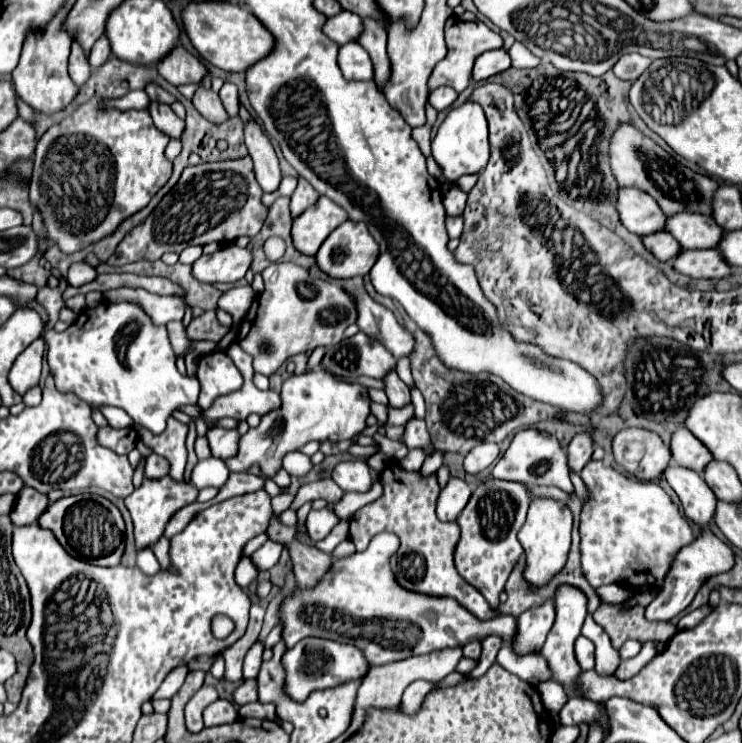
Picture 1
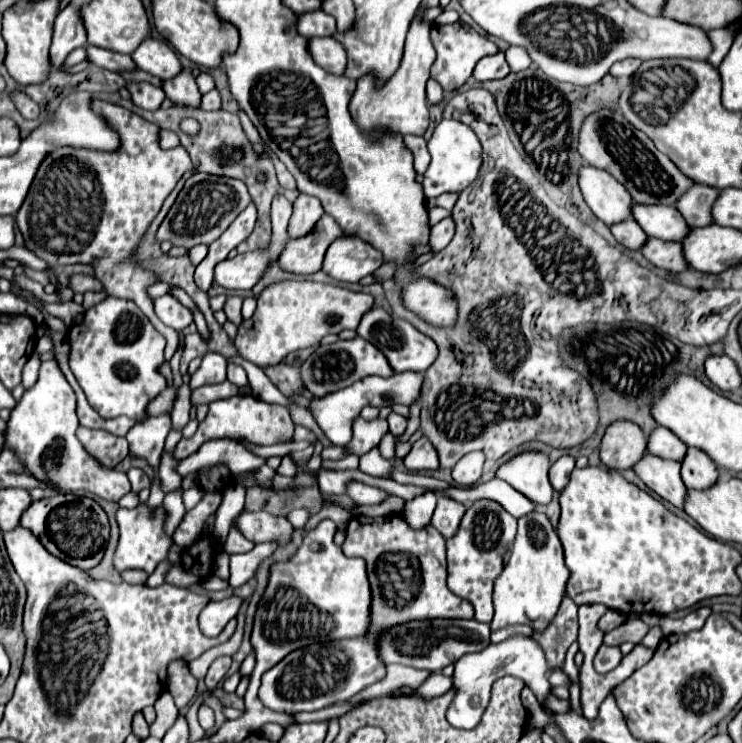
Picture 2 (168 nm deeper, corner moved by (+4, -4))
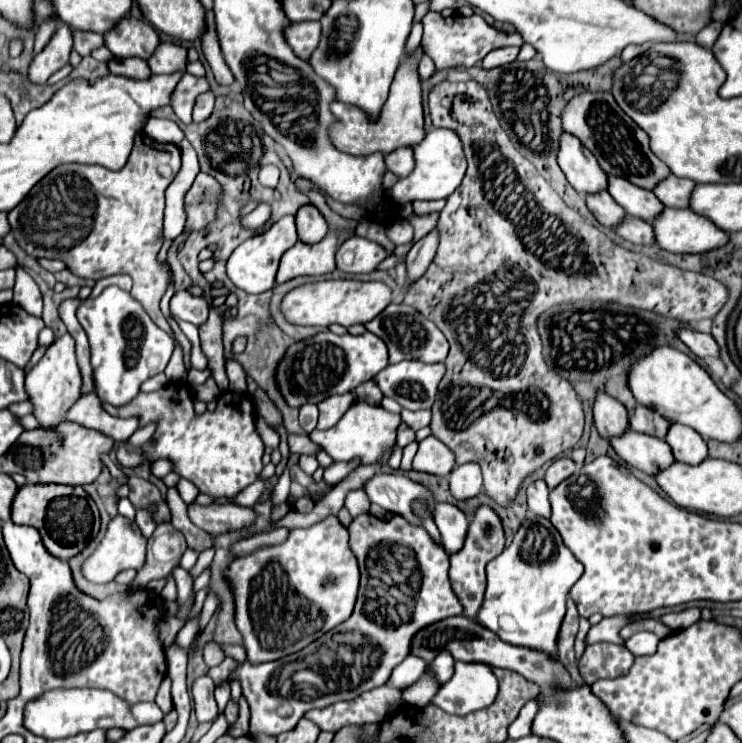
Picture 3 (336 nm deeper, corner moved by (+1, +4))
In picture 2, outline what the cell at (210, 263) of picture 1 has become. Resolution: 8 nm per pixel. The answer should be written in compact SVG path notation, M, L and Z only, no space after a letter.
M277 195L277 197L273 199L273 205L271 205L273 235L271 235L269 247L267 247L267 249L249 251L249 253L237 255L237 257L233 257L233 259L225 259L225 261L217 263L217 267L215 267L215 281L217 281L221 287L231 289L231 291L235 291L235 289L251 291L251 289L257 285L257 281L265 275L265 271L271 267L271 263L275 263L275 261L281 257L281 253L283 253L283 249L285 249L285 245L287 245L287 241L289 241L289 235L287 235L289 217L291 217L291 203L289 203L283 195Z

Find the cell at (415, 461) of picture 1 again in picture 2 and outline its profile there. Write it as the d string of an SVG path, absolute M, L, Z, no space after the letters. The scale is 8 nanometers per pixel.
M374 447L369 453L359 457L359 471L375 477L385 477L391 471L391 461L383 459L378 447Z

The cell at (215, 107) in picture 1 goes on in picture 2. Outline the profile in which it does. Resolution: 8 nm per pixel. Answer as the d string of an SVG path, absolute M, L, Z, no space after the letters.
M183 69L179 75L175 75L175 79L165 79L163 81L163 91L175 103L189 105L189 107L199 107L201 93L197 89L195 77L187 69Z

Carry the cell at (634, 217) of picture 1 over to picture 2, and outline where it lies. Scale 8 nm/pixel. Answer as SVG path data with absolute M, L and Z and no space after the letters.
M581 165L579 191L583 193L587 207L603 223L611 225L631 217L631 195L607 171L591 165Z

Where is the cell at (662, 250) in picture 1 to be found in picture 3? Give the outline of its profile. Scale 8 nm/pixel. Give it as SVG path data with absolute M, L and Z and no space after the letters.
M602 191L602 193L596 193L596 195L586 195L586 203L588 203L590 211L594 213L594 217L604 227L614 229L626 217L626 211L612 199L612 195L608 191Z

